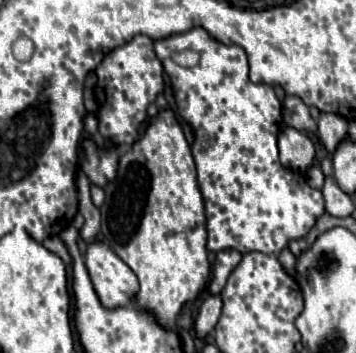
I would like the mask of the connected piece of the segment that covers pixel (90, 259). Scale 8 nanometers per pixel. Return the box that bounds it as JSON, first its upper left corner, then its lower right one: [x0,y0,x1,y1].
[85,241,139,309]

